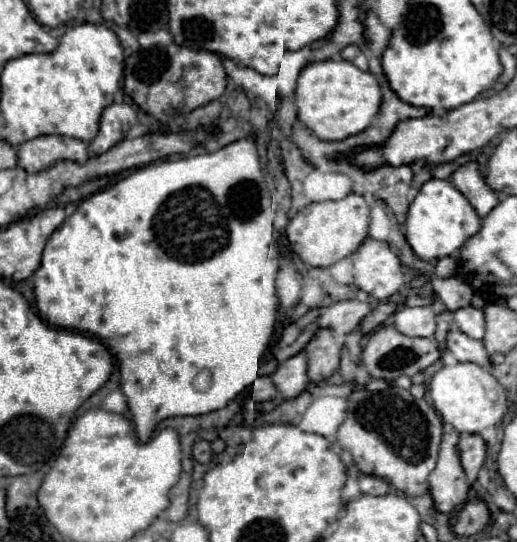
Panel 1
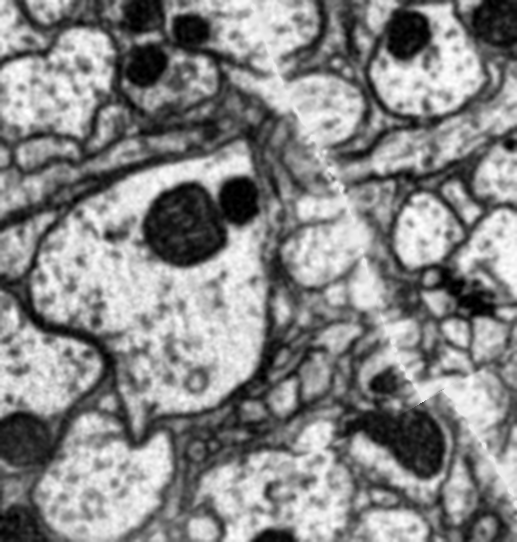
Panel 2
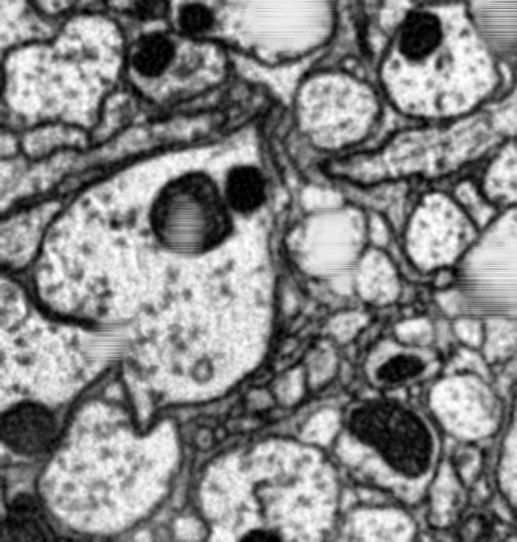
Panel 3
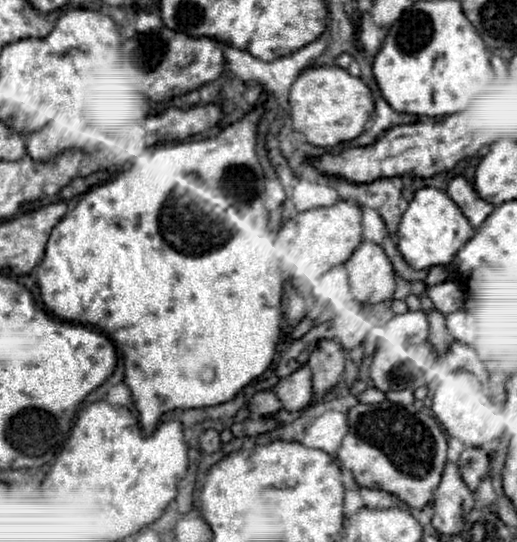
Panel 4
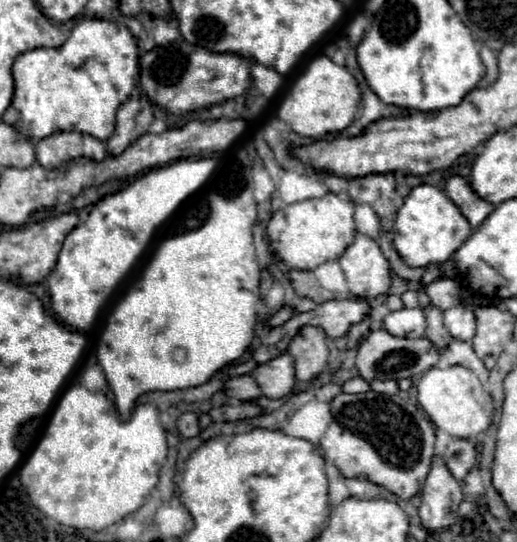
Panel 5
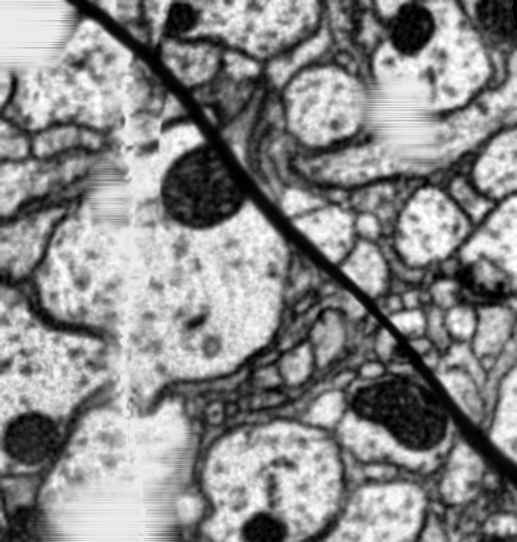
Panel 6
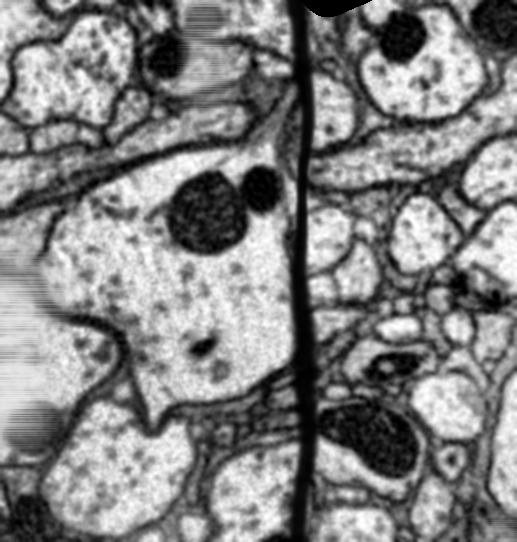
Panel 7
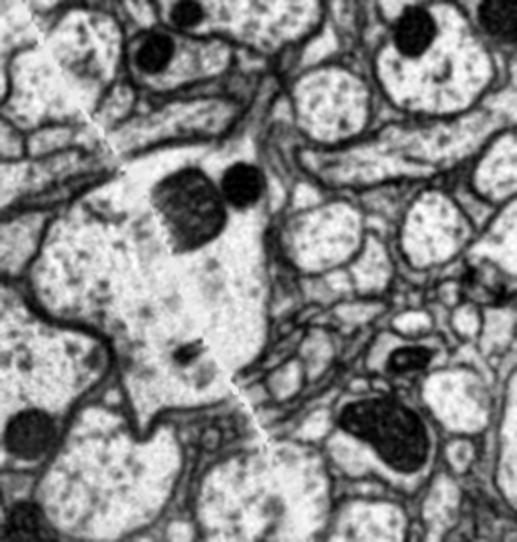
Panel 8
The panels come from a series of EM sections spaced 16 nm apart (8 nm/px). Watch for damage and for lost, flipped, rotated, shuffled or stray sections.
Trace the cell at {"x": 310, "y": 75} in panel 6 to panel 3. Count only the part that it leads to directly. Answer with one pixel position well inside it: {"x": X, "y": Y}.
{"x": 333, "y": 109}

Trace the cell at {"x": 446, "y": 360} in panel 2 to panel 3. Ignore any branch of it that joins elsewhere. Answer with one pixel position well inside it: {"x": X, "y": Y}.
{"x": 467, "y": 360}

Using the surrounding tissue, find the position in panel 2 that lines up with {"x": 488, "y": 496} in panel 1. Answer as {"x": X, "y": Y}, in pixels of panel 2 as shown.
{"x": 502, "y": 506}

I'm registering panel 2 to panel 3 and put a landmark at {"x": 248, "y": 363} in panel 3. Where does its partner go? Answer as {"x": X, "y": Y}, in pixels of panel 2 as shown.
{"x": 241, "y": 374}

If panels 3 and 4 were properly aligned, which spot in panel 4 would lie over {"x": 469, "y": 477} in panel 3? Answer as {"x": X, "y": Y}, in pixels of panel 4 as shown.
{"x": 475, "y": 481}

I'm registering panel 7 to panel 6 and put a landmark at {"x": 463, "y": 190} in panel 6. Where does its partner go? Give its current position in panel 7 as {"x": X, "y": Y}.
{"x": 453, "y": 199}

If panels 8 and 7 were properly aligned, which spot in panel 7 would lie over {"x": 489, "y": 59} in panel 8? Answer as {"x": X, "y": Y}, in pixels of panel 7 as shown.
{"x": 481, "y": 64}

